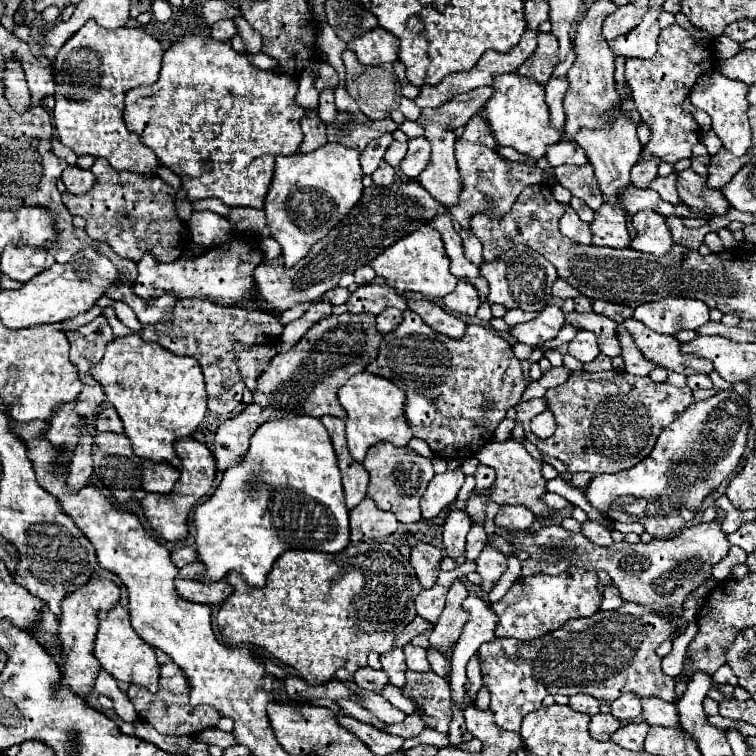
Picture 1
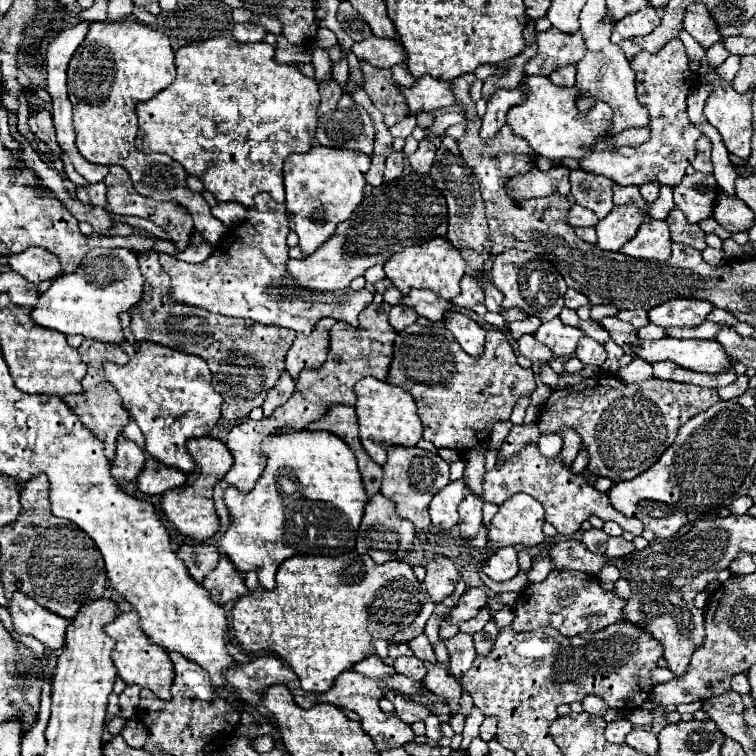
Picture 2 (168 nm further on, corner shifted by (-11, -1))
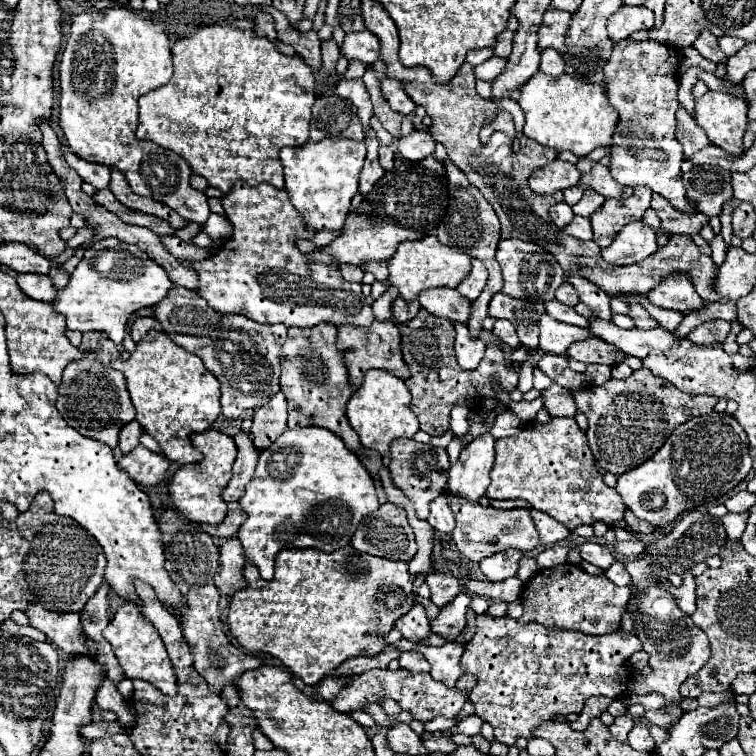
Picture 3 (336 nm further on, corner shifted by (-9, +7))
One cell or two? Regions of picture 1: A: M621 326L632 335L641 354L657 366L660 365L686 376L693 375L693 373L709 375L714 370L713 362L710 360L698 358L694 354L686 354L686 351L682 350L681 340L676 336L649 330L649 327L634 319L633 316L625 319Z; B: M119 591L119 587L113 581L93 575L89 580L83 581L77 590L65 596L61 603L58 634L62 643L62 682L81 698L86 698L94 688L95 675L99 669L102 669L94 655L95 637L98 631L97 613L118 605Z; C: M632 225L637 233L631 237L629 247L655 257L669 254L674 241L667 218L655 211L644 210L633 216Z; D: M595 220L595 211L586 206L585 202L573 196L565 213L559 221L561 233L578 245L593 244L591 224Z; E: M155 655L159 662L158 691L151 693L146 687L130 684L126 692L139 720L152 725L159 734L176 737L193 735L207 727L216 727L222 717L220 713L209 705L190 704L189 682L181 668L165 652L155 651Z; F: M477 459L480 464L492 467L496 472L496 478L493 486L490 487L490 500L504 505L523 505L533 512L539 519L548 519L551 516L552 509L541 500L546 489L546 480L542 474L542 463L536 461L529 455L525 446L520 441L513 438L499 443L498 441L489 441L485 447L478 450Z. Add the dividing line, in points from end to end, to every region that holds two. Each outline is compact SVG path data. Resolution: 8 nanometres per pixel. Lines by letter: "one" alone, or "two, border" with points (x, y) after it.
A: one
B: one
C: one
D: two, border (568, 206), (579, 216), (590, 224)
E: one
F: one

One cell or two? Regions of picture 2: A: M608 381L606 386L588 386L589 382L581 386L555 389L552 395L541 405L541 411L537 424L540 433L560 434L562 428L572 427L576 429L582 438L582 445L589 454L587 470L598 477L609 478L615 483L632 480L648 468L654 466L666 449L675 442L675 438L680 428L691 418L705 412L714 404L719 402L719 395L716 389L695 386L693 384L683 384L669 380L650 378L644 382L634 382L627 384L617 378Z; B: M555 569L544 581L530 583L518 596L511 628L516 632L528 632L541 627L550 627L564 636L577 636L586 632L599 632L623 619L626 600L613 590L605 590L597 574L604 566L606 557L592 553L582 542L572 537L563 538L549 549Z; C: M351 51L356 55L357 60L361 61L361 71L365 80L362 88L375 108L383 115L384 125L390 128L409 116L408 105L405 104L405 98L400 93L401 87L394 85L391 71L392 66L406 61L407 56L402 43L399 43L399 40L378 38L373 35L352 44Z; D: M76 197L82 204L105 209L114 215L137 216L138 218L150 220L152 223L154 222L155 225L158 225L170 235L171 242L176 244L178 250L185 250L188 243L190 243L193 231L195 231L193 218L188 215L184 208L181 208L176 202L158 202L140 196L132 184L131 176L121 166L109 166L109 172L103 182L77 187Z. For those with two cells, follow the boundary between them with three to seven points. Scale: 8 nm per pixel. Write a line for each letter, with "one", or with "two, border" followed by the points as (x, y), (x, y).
A: one
B: two, border (555, 569), (576, 569), (596, 575)
C: two, border (361, 61), (367, 61), (376, 67), (390, 69)
D: two, border (103, 180), (106, 187), (106, 209)

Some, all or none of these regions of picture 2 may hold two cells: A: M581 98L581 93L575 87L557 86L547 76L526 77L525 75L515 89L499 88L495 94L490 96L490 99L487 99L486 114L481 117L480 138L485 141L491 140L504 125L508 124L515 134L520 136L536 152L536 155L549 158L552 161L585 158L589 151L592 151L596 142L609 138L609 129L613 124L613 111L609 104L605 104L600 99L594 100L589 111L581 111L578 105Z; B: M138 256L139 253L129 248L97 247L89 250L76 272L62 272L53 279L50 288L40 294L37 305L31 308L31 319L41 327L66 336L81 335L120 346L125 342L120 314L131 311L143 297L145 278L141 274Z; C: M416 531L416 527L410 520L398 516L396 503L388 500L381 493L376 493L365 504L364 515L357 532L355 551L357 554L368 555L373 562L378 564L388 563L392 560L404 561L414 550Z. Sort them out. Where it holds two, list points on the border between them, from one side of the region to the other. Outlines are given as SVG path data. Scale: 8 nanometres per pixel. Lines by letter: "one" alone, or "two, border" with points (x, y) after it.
A: two, border (527, 77), (523, 85), (524, 99), (507, 112), (507, 123)
B: one
C: one

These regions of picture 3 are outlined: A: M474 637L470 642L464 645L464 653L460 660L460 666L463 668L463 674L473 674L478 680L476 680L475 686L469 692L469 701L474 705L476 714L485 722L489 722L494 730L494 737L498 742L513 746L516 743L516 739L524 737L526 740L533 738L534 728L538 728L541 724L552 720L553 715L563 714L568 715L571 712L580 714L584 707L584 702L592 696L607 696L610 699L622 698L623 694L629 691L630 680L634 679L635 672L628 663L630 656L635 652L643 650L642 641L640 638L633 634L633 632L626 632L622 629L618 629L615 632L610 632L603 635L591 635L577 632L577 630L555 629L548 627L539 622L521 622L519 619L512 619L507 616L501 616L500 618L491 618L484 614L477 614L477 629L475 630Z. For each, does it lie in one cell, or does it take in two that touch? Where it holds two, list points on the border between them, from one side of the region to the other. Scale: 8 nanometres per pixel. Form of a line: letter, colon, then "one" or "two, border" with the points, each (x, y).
A: one

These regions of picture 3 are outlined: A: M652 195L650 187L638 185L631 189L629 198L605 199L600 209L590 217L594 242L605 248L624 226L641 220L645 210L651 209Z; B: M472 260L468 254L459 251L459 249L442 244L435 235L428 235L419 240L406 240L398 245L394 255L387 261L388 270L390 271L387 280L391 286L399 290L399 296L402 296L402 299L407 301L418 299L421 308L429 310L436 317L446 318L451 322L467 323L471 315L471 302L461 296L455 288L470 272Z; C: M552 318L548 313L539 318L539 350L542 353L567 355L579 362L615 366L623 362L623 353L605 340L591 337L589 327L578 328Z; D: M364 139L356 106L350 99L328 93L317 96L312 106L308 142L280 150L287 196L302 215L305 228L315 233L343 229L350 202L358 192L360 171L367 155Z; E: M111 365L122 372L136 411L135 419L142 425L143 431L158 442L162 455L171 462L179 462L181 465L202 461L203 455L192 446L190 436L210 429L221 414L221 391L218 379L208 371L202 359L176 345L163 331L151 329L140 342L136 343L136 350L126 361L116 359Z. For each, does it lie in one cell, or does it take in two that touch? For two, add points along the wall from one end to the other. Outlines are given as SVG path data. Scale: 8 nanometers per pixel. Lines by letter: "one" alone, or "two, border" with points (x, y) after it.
A: one
B: two, border (454, 289), (445, 286), (430, 287), (424, 289), (417, 298)
C: two, border (589, 338), (575, 340), (566, 351), (567, 354)
D: two, border (309, 139), (318, 141), (323, 137), (343, 137), (363, 141)
E: one

